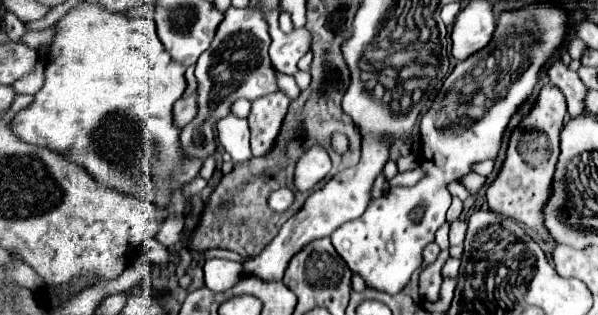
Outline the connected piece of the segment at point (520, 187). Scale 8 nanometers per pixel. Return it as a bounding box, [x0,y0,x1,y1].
[486,84,566,244]

